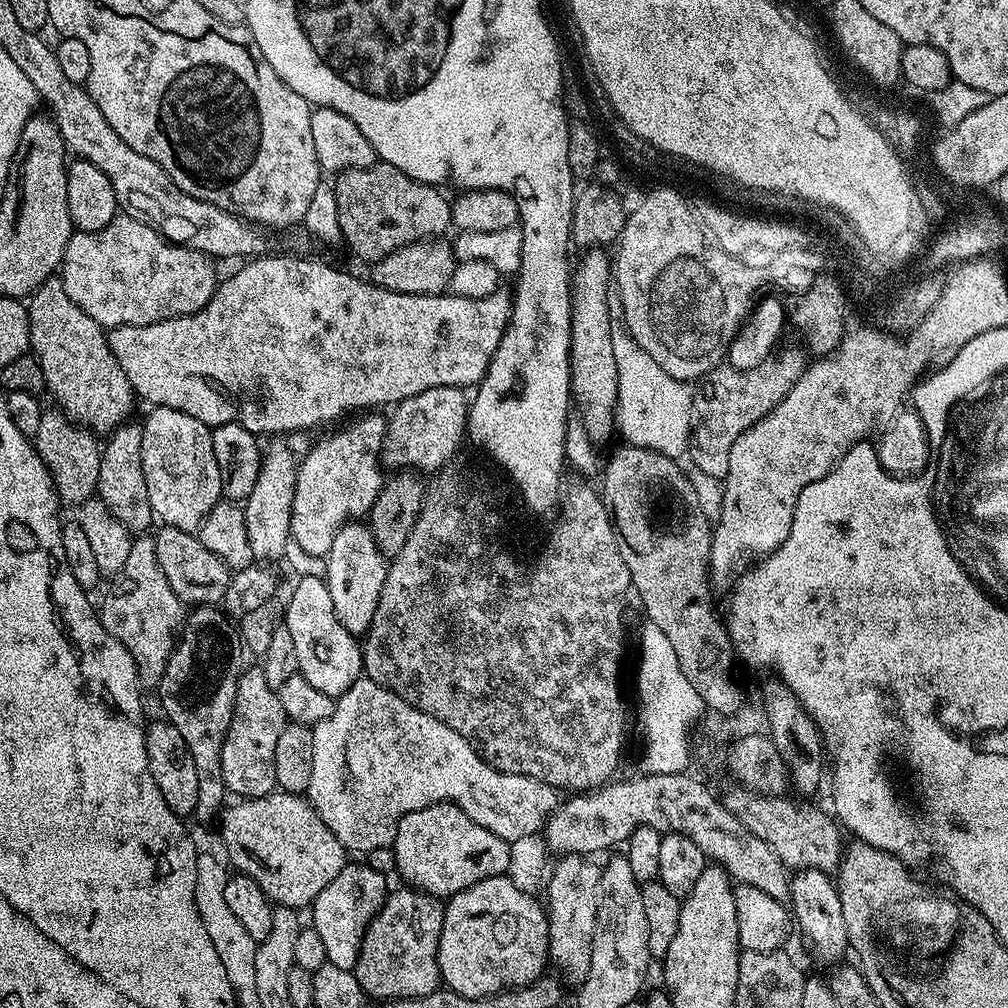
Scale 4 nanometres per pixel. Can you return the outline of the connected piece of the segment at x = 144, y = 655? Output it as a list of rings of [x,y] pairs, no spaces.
[[[140,534],[133,539],[130,554],[122,565],[122,570],[111,577],[112,589],[98,604],[98,615],[102,626],[126,650],[130,650],[130,658],[134,658],[136,672],[140,676],[141,685],[159,685],[162,674],[166,670],[166,662],[172,649],[176,647],[178,633],[186,616],[185,605],[170,590],[170,582],[158,566],[156,541],[151,535]]]

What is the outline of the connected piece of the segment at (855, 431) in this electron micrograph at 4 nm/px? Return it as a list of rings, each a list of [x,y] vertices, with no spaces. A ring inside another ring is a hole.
[[[877,328],[849,331],[836,351],[815,359],[814,364],[809,363],[804,377],[793,386],[790,394],[786,394],[768,416],[742,433],[730,448],[728,472],[722,476],[724,497],[720,500],[720,521],[715,521],[712,533],[710,572],[715,579],[717,576],[720,580],[731,581],[737,575],[736,568],[743,569],[753,558],[763,558],[782,546],[792,533],[796,503],[804,487],[819,485],[854,445],[869,439],[872,428],[865,413],[878,402],[878,374],[887,373],[886,352],[895,351],[897,341],[887,331]]]

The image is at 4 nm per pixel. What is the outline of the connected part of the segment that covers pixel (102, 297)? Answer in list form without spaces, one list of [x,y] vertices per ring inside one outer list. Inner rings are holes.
[[[118,214],[102,230],[73,231],[58,275],[66,286],[66,294],[70,294],[70,302],[86,310],[101,328],[111,330],[118,326],[146,326],[159,320],[173,320],[175,316],[193,316],[206,307],[218,287],[218,275],[212,264],[203,252],[168,243],[151,224],[135,216]]]

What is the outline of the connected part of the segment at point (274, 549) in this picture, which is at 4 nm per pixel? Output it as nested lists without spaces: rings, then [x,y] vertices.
[[[276,438],[270,447],[265,447],[261,457],[258,480],[254,484],[247,499],[243,503],[244,517],[246,518],[246,534],[250,543],[253,557],[260,562],[273,562],[283,556],[286,546],[289,547],[291,532],[289,530],[290,518],[293,512],[294,488],[297,482],[299,468],[299,455],[294,445],[289,444],[289,439]]]

